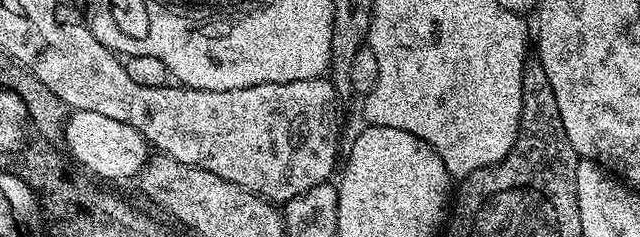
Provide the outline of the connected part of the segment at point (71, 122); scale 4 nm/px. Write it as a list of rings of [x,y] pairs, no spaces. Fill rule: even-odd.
[[[73,110],[65,120],[64,144],[75,160],[85,162],[85,165],[113,177],[118,183],[124,182],[125,177],[137,178],[138,172],[148,160],[148,142],[138,129],[133,129],[128,123],[120,123],[120,119],[108,119],[108,115],[99,115],[97,111]]]

